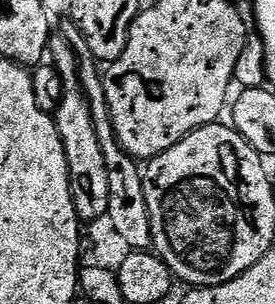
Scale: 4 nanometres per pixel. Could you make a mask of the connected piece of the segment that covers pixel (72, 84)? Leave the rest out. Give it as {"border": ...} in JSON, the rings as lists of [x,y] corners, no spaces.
{"border":[[[65,36],[50,37],[48,56],[54,59],[54,68],[60,79],[66,83],[66,93],[58,100],[58,109],[53,109],[54,125],[64,142],[64,158],[68,158],[72,202],[79,221],[91,222],[106,215],[108,210],[108,166],[104,166],[104,153],[96,139],[96,126],[92,126],[92,110],[86,101],[86,93],[80,87],[78,78],[78,55],[66,41]]]}

